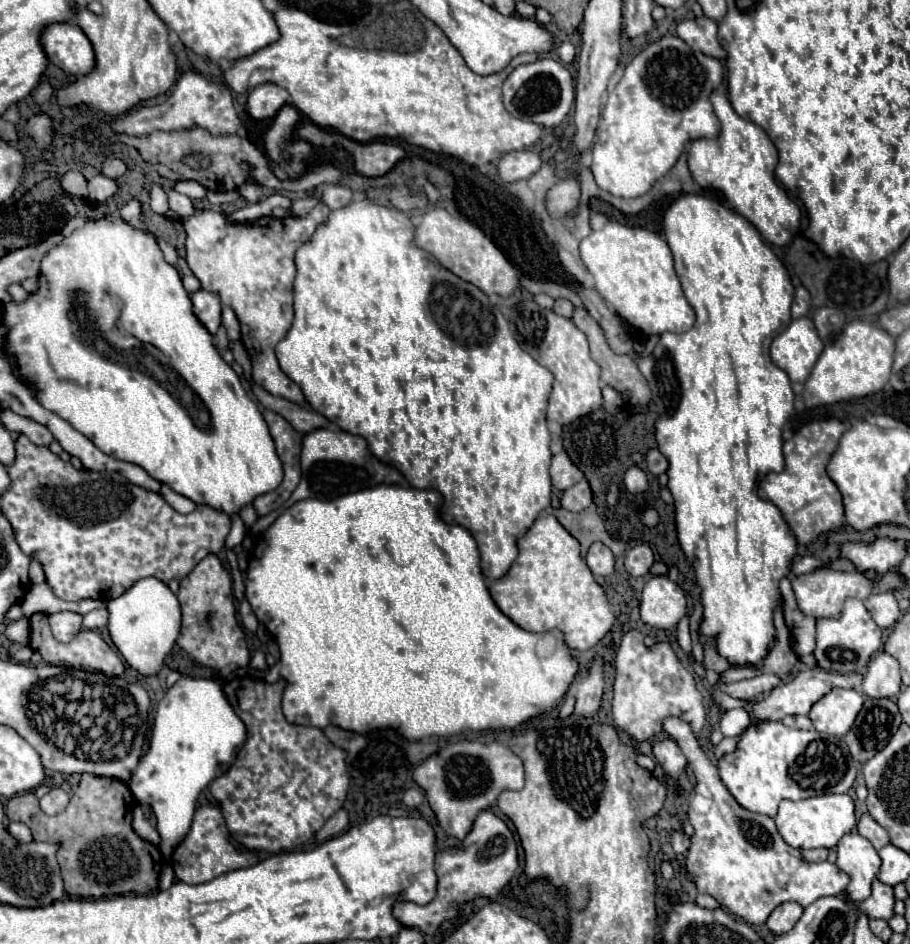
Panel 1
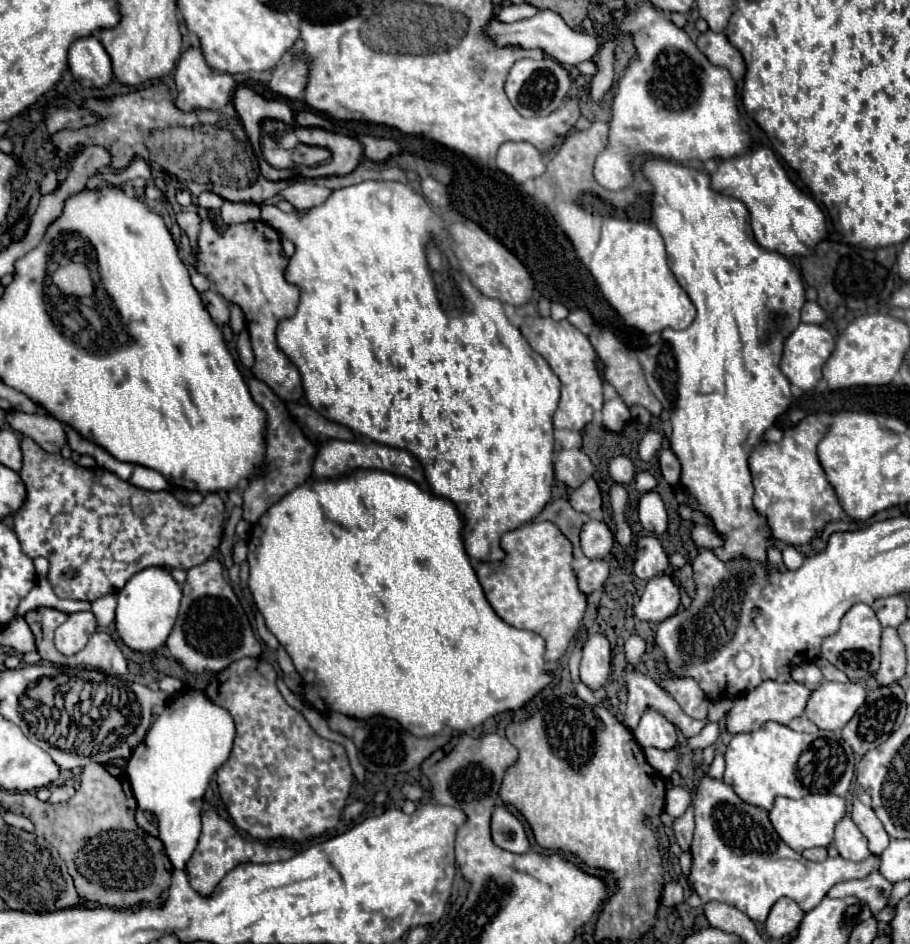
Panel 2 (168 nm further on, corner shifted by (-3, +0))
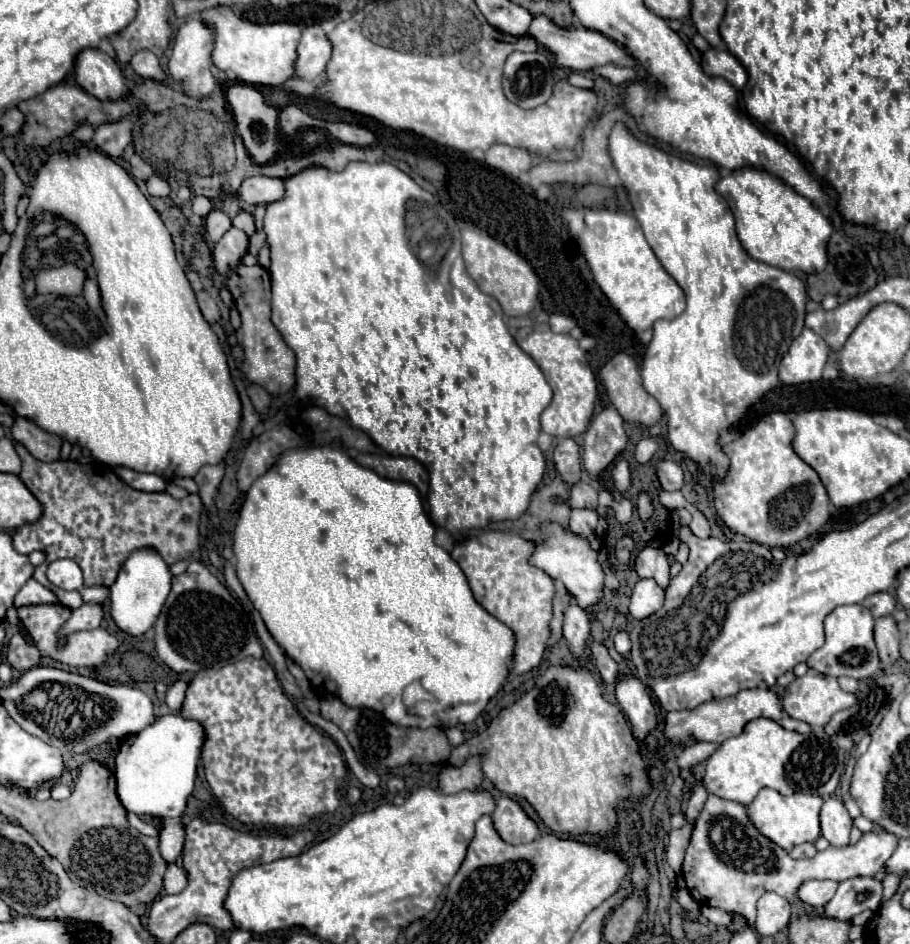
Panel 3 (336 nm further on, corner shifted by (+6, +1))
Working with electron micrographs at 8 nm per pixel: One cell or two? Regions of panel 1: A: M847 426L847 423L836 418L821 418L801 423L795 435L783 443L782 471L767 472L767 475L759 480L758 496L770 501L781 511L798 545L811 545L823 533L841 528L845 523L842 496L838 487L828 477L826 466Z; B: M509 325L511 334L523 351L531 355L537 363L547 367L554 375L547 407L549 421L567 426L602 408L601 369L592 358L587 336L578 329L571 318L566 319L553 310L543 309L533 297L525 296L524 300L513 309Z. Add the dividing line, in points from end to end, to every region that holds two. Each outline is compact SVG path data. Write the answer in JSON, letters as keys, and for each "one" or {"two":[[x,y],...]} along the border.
{"A":"one","B":"one"}

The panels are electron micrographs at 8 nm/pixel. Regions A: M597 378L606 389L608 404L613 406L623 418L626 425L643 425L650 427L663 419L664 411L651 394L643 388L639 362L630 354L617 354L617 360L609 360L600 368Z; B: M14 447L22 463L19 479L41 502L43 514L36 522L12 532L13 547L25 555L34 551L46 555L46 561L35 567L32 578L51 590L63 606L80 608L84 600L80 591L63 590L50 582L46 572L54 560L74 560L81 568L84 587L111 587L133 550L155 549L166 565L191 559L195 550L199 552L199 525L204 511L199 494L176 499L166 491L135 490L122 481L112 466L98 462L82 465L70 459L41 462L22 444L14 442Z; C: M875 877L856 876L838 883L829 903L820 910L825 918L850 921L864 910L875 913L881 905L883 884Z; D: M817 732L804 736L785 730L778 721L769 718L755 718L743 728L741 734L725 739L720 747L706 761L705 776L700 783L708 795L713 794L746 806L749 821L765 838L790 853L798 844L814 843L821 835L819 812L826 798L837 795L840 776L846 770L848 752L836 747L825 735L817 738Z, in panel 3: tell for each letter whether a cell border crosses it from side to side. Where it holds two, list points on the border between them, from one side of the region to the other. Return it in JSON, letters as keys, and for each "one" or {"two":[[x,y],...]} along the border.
{"A":"one","B":"one","C":"one","D":{"two":[[823,799],[813,793],[795,792],[785,795],[776,789],[763,787],[746,807]]}}

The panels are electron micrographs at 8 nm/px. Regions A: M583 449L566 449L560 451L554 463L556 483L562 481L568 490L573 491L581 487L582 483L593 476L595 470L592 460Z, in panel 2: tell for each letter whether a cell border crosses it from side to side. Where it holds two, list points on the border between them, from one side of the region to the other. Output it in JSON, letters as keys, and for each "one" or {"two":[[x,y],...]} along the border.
{"A":"one"}

